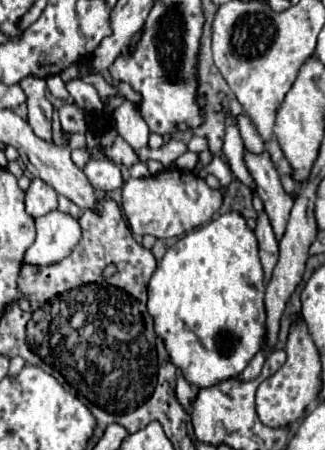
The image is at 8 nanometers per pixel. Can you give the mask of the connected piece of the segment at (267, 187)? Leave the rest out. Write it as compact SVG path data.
M246 151L244 161L246 161L250 175L256 181L256 189L258 189L260 199L264 201L264 209L270 217L274 235L280 241L284 237L294 199L284 191L284 187L280 183L280 175L274 169L270 155L266 151L262 155L252 155L250 151Z

